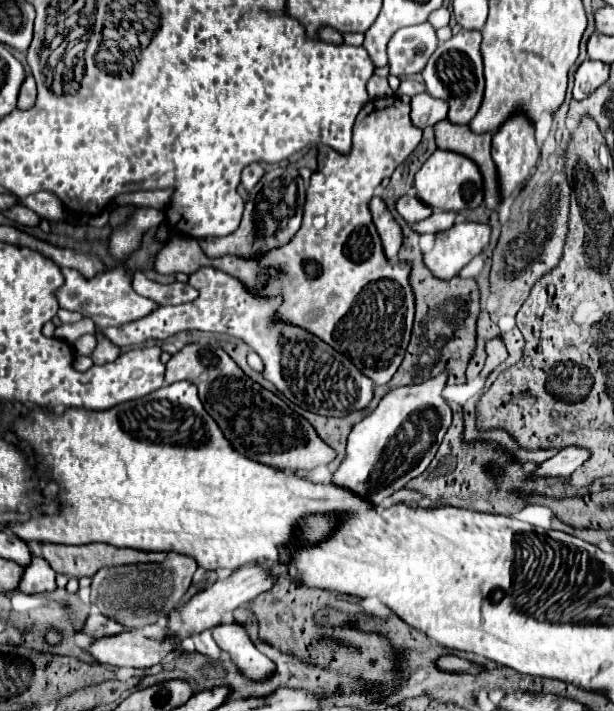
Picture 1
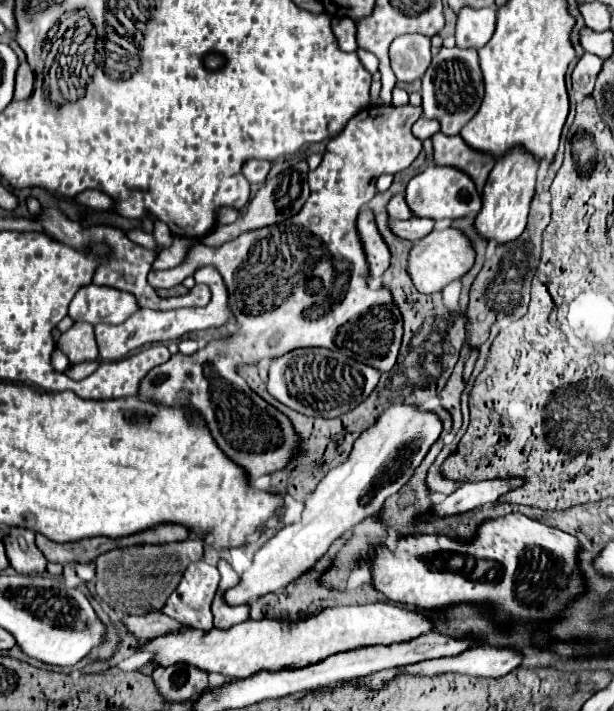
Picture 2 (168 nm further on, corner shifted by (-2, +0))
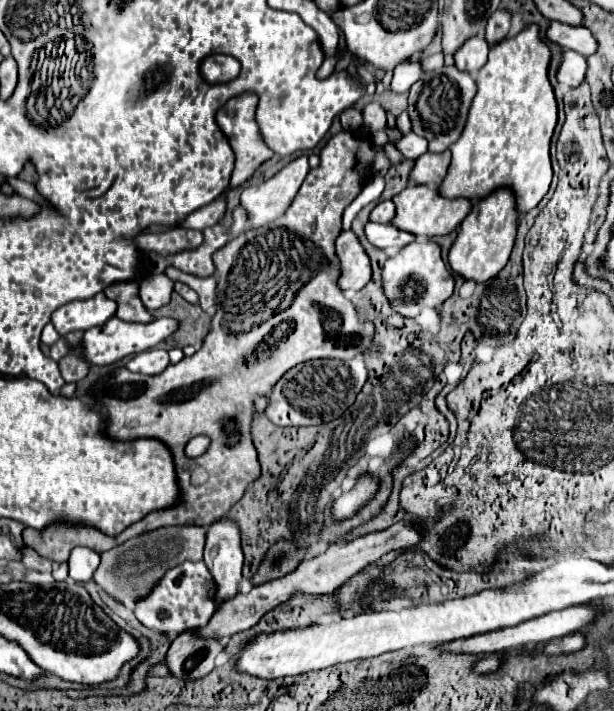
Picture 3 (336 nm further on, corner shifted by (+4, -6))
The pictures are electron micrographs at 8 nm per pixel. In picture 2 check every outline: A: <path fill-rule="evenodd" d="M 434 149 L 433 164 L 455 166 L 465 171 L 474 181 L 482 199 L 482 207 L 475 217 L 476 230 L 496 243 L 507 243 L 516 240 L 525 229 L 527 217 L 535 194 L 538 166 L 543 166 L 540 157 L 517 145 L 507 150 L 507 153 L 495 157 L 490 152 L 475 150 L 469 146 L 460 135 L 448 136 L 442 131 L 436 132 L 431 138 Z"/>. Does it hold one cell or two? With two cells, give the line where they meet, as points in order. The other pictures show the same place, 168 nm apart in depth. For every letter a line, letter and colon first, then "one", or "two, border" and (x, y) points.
A: two, border (497, 157), (483, 185), (481, 195)

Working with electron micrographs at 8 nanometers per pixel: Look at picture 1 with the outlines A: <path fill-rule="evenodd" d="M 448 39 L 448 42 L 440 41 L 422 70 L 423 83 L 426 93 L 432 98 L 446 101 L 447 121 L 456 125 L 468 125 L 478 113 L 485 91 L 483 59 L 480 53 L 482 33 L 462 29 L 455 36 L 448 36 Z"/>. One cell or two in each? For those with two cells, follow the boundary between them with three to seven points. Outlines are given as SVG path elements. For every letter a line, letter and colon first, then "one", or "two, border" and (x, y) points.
A: one

